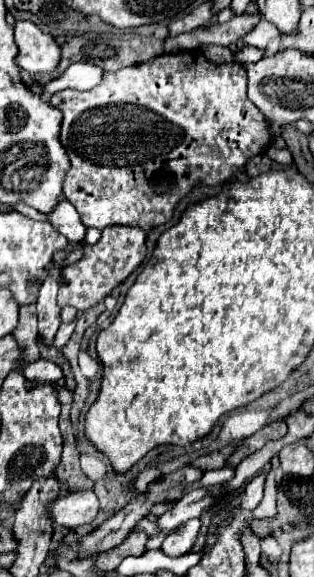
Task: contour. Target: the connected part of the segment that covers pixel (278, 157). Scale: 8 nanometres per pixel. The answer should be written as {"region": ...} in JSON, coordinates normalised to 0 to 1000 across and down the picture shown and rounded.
{"region":[[[860,255],[847,267],[866,279],[898,288],[920,288],[933,281],[930,269],[914,258],[879,258],[876,255]]]}

